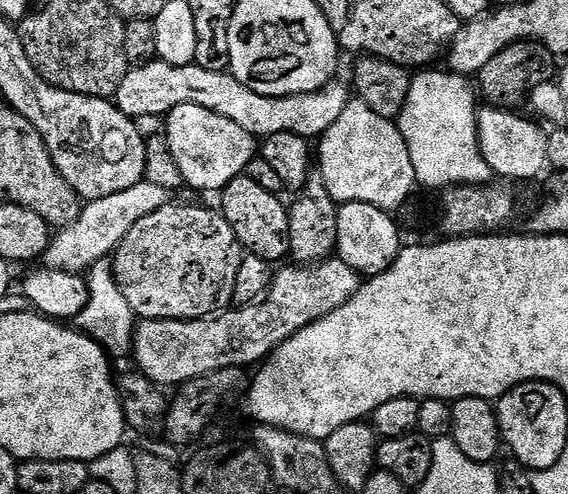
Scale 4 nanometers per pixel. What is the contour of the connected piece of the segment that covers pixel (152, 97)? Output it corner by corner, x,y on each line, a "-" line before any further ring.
156,60
150,65
130,68
117,89
115,103
128,117
134,119
157,116
160,118
180,105
198,105
207,107
207,111
227,115
227,119
239,123
239,127
243,127
252,137
258,139
280,133
294,133
306,139
317,139
326,133
331,123
335,123
335,119
339,119
339,115
343,115
349,105
351,89
346,82
345,85
341,79
334,79
314,93
268,97
251,91
251,87
239,83
239,79
235,79
228,71
207,71
195,63
187,67
171,67

